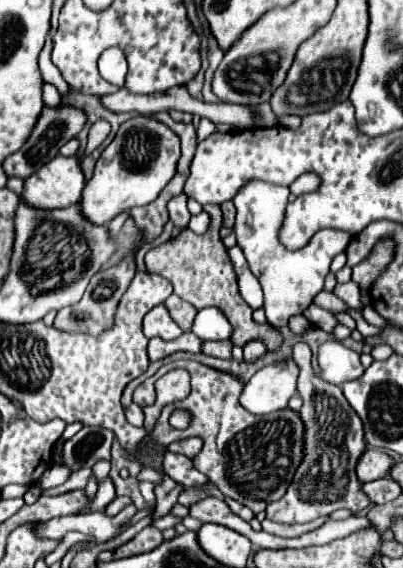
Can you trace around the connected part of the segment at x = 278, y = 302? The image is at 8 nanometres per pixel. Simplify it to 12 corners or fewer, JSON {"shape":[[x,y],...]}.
{"shape":[[251,182],[233,198],[237,246],[287,326],[323,290],[351,236],[279,242],[289,188]]}

